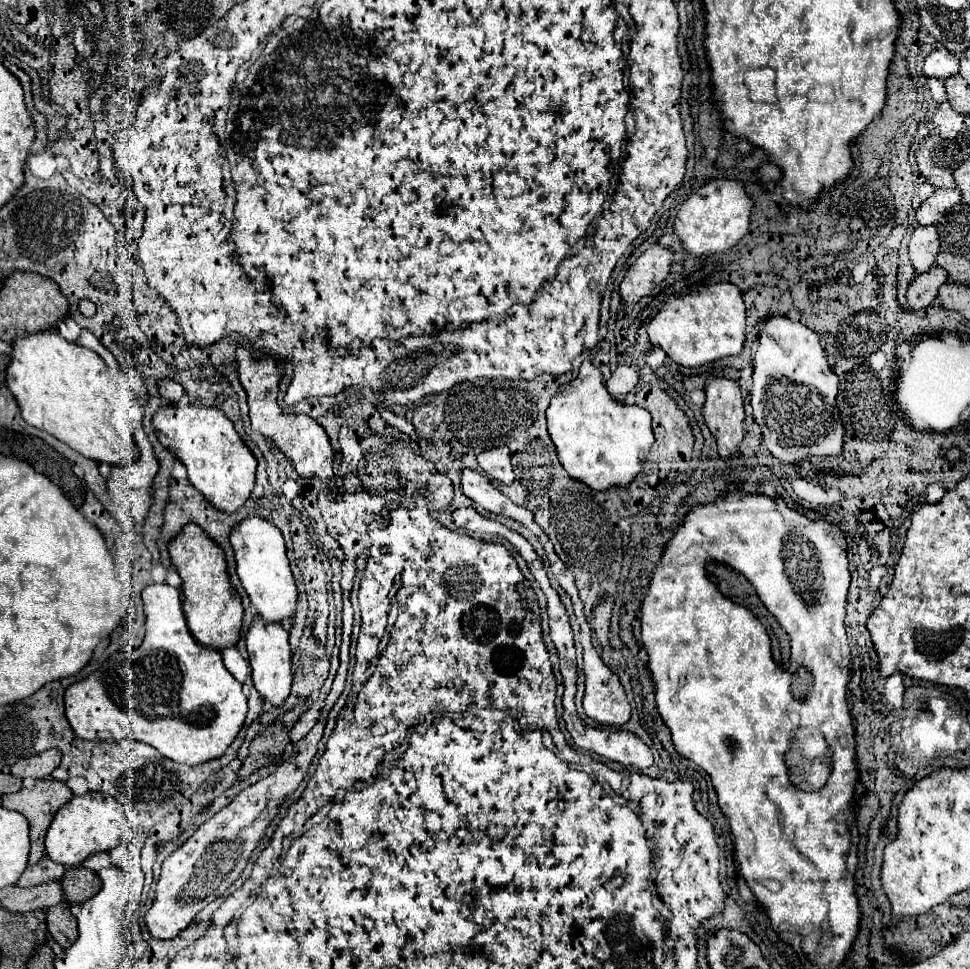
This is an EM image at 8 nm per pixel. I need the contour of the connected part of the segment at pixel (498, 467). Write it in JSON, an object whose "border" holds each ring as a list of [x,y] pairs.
{"border":[[[507,446],[483,450],[477,456],[479,468],[495,482],[499,484],[511,484],[513,482],[513,466],[511,466],[511,452]]]}

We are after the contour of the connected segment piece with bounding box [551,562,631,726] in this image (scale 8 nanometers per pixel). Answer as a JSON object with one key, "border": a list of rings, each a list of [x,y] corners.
{"border":[[[551,562],[551,570],[553,570],[553,576],[557,578],[559,586],[571,594],[571,600],[573,600],[573,608],[575,608],[575,616],[577,616],[577,622],[581,626],[581,644],[583,644],[583,660],[585,660],[585,666],[583,666],[583,672],[585,672],[585,696],[583,696],[583,710],[589,718],[601,722],[601,724],[609,724],[609,726],[623,726],[629,716],[631,716],[631,704],[627,700],[627,694],[619,682],[619,676],[615,672],[611,672],[603,660],[599,658],[597,650],[593,648],[591,644],[591,626],[587,624],[585,620],[585,614],[583,614],[583,602],[579,600],[579,590],[575,586],[575,576],[571,576],[571,572],[565,572],[565,564],[563,562]]]}

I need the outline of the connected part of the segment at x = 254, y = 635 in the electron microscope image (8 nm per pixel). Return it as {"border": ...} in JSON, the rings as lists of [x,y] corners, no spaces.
{"border":[[[259,616],[255,618],[253,626],[247,632],[247,652],[249,652],[249,664],[251,664],[251,678],[255,684],[255,690],[259,692],[261,700],[269,702],[271,706],[281,706],[289,694],[291,694],[291,682],[293,682],[293,670],[291,670],[291,648],[287,642],[287,632],[279,624],[267,624]]]}

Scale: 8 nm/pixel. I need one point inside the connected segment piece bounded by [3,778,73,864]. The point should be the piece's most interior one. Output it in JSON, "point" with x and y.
{"point":[39,804]}

